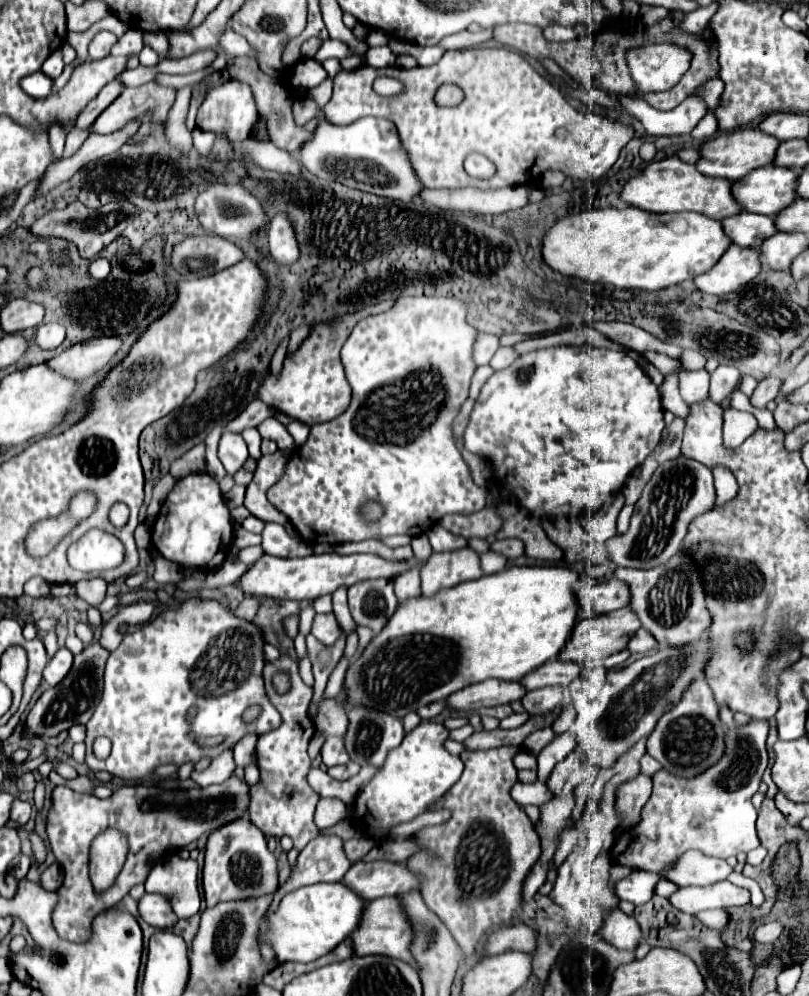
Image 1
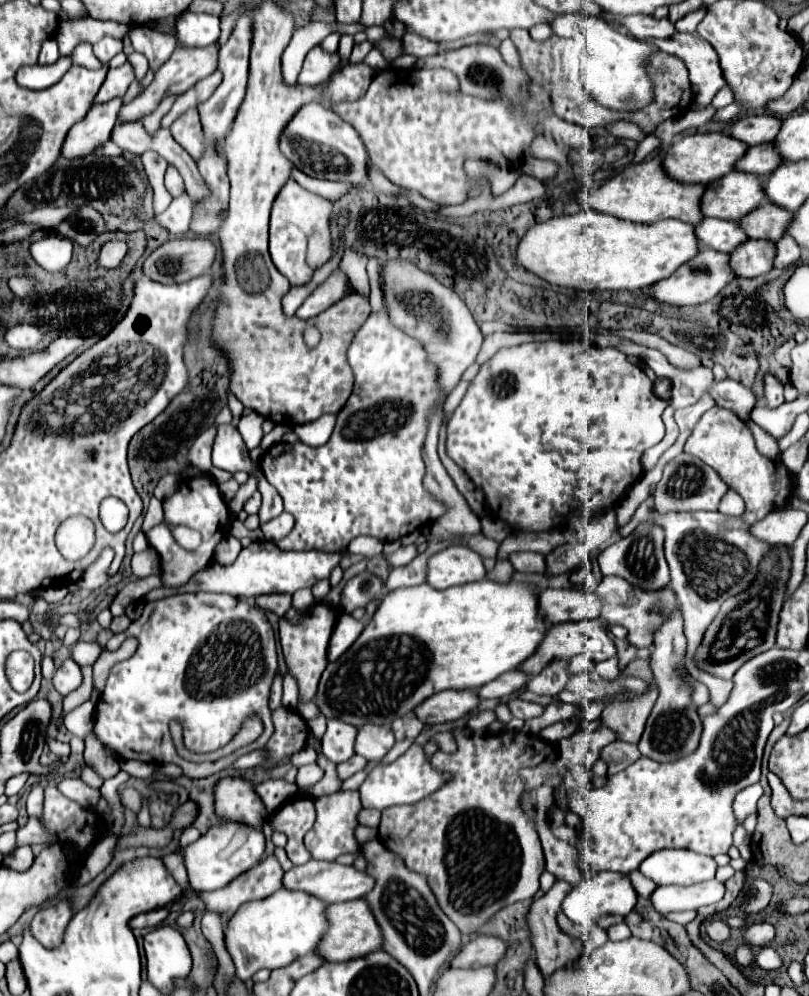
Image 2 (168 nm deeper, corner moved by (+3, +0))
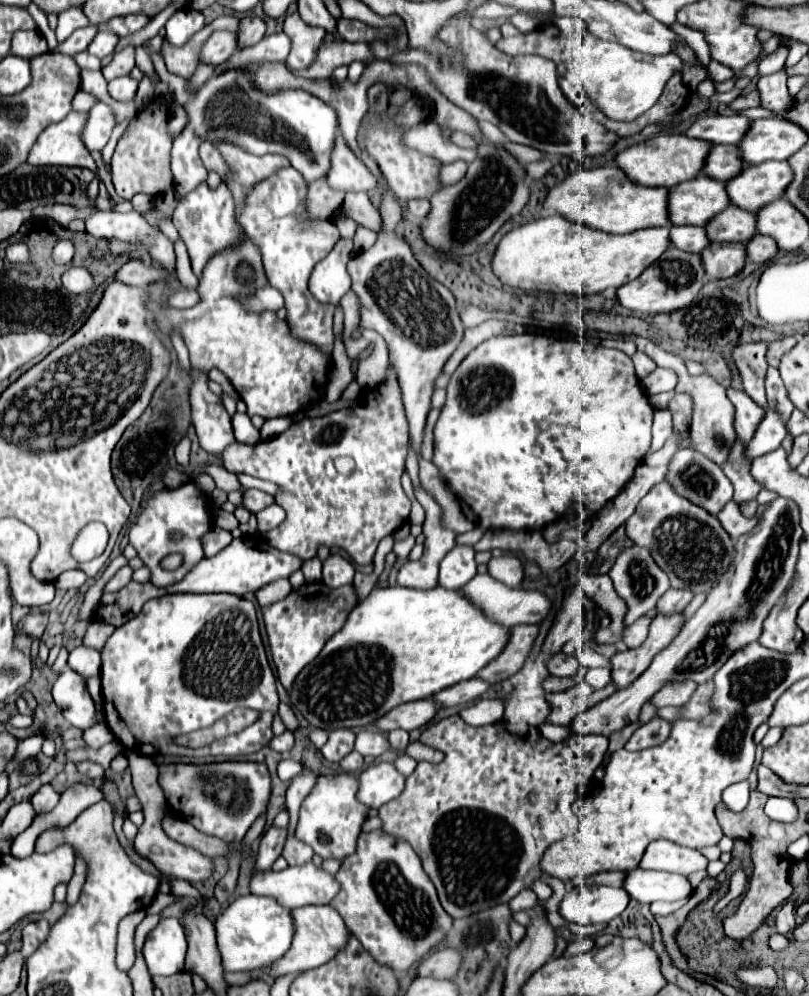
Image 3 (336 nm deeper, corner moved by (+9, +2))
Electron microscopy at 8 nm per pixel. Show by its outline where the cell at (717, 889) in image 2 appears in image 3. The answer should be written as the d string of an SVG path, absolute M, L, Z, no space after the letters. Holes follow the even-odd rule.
M633 869L627 873L625 891L629 891L631 899L641 903L685 901L695 893L689 877L685 875L645 869Z

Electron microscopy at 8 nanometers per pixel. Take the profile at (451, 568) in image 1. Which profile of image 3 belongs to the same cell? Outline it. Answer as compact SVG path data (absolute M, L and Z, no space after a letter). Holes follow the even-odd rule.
M457 545L439 563L439 585L445 589L461 589L475 575L475 551L469 545Z

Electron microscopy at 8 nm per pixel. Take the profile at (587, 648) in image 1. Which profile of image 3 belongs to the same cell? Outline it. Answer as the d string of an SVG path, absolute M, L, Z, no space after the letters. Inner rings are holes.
M515 625L515 627L511 627L511 631L513 631L513 637L509 639L505 653L501 653L501 657L497 657L497 661L493 661L493 665L487 665L485 671L477 673L477 677L485 677L485 681L501 683L523 667L525 659L531 653L531 647L537 639L539 627L537 625Z

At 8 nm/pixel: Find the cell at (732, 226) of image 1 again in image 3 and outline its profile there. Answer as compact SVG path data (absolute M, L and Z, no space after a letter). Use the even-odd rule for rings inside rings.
M673 225L671 227L671 243L689 253L701 253L711 241L707 237L705 227L697 225Z

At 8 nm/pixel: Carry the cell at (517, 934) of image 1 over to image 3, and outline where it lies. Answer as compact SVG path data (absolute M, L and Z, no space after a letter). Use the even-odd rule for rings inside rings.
M441 949L433 955L429 955L417 969L419 977L441 977L451 979L459 973L459 967L463 963L463 955L457 949Z

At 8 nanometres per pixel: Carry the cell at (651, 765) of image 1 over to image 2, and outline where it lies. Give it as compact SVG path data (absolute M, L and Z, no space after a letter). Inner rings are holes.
M623 741L609 743L601 751L601 759L607 763L608 776L621 771L627 765L631 765L639 757L641 757L641 753L639 753L637 745L635 743L623 743Z

